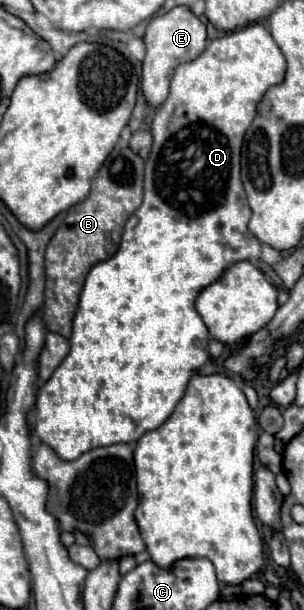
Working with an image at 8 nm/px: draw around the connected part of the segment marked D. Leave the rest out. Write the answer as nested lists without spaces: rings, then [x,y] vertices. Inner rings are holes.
[[[260,22],[236,28],[228,34],[212,40],[198,58],[194,58],[192,62],[180,64],[176,68],[172,84],[170,84],[170,94],[168,94],[166,102],[158,108],[158,112],[156,112],[156,116],[150,124],[150,130],[152,130],[152,136],[154,136],[154,146],[152,146],[150,158],[146,160],[144,200],[142,200],[140,208],[126,220],[124,234],[122,234],[122,244],[120,244],[118,252],[112,258],[108,258],[104,262],[98,262],[88,272],[82,294],[80,294],[80,304],[78,304],[78,310],[74,314],[72,336],[70,336],[70,354],[62,360],[62,364],[54,370],[52,378],[38,390],[38,396],[36,396],[36,426],[34,426],[34,432],[62,460],[76,460],[80,454],[84,454],[92,448],[98,448],[98,446],[108,446],[108,444],[118,444],[118,442],[132,444],[144,432],[158,428],[160,424],[164,424],[164,420],[172,414],[178,400],[184,396],[184,390],[186,390],[186,384],[188,384],[192,372],[206,368],[206,364],[210,362],[208,328],[202,322],[200,314],[196,312],[194,300],[200,294],[200,290],[206,288],[208,284],[212,284],[214,280],[218,280],[220,274],[230,264],[240,262],[240,260],[258,260],[260,258],[260,242],[248,230],[248,220],[250,220],[252,212],[248,208],[246,192],[244,192],[242,180],[240,180],[240,148],[242,148],[244,132],[248,130],[248,124],[252,122],[252,118],[256,114],[256,104],[262,100],[264,92],[270,86],[280,84],[284,80],[284,72],[286,72],[284,54],[278,48],[278,44],[274,42],[272,34]]]

